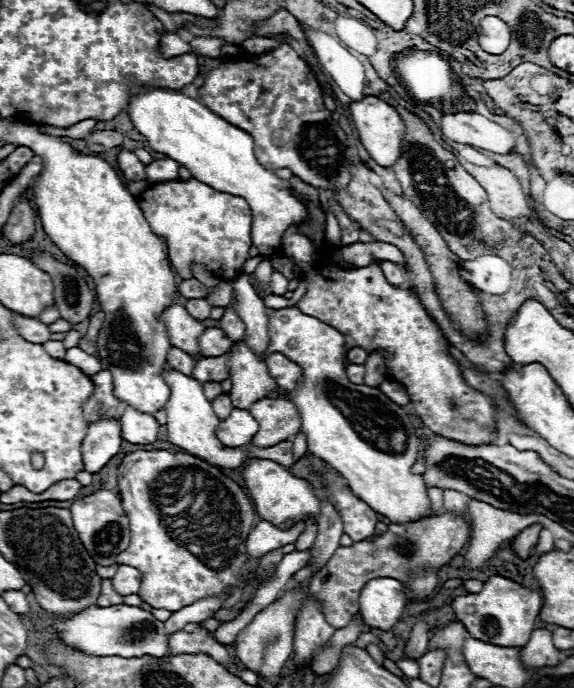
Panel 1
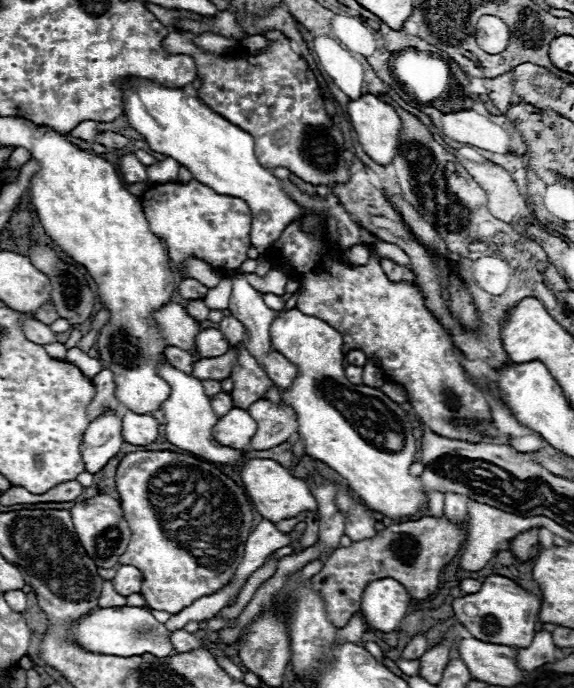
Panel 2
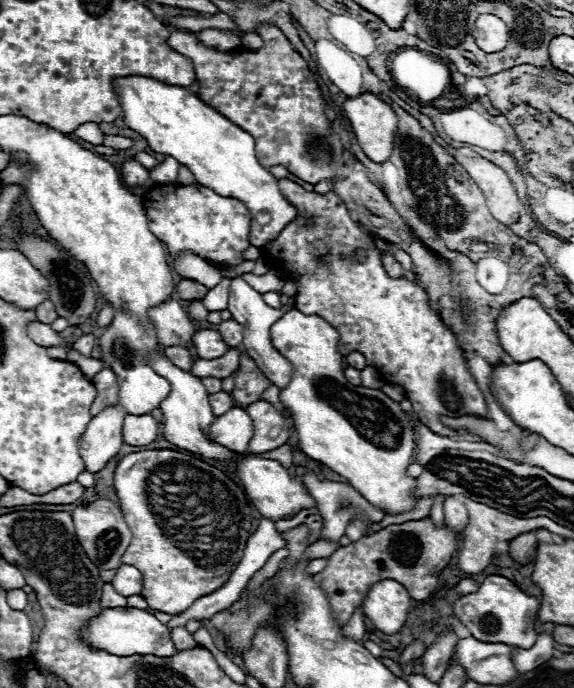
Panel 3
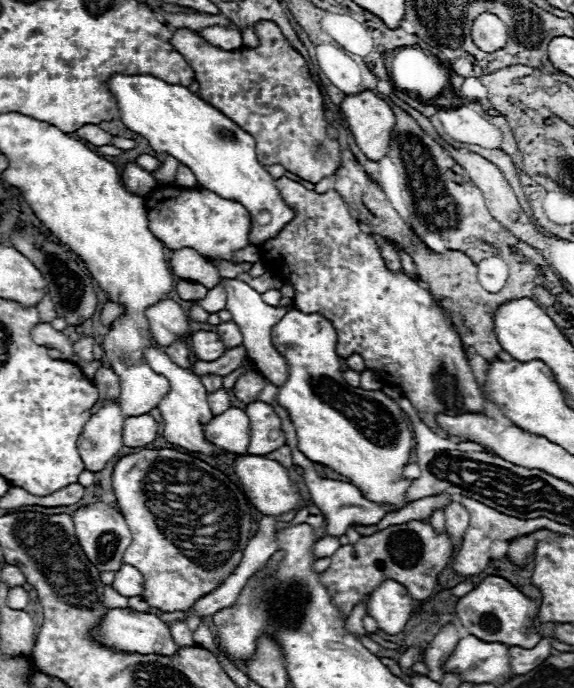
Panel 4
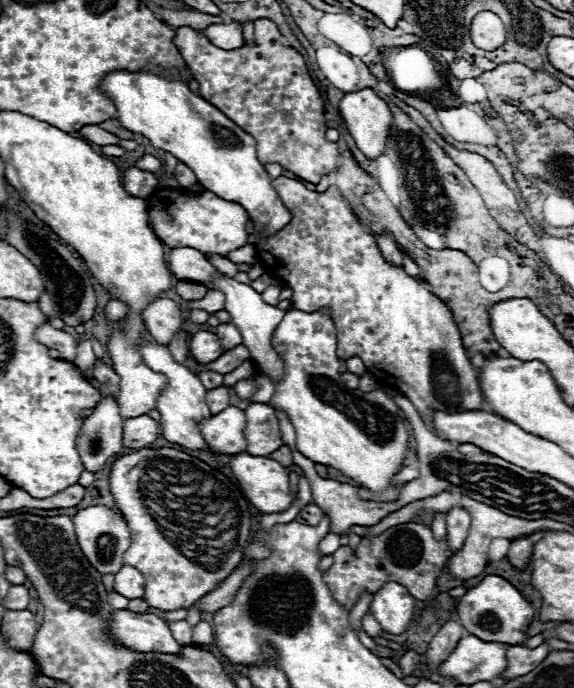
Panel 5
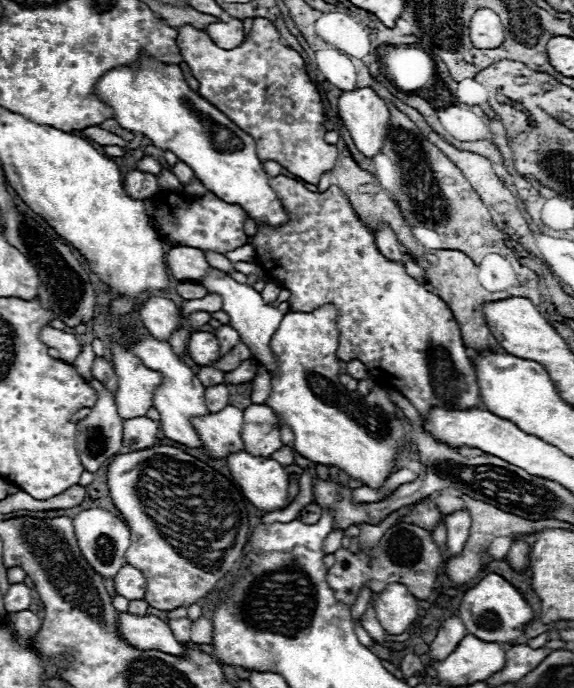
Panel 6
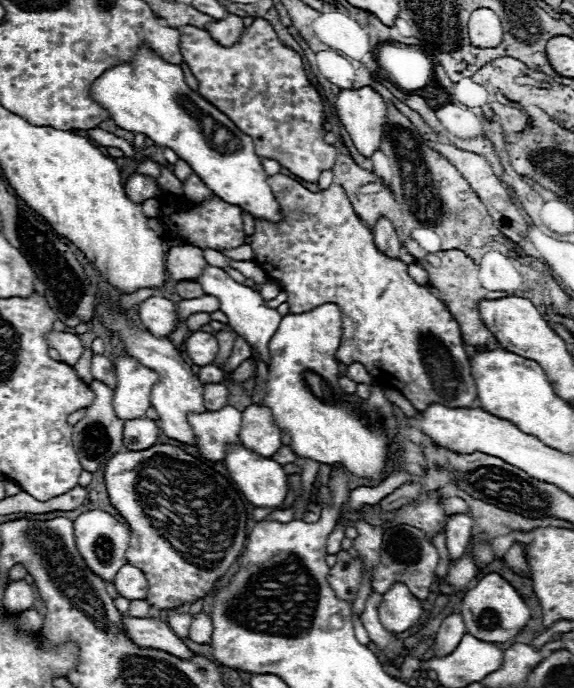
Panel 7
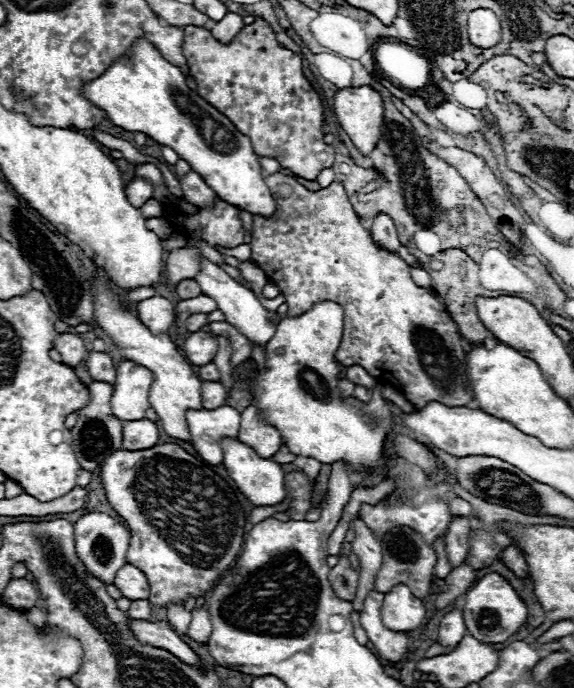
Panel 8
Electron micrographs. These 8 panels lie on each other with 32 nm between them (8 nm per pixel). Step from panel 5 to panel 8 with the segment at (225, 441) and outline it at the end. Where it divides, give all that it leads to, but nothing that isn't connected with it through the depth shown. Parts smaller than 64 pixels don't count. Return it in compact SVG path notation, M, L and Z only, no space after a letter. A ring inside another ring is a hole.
M220 406L214 410L188 410L188 430L192 434L190 444L212 466L222 464L220 438L236 438L240 426L240 412L232 406Z

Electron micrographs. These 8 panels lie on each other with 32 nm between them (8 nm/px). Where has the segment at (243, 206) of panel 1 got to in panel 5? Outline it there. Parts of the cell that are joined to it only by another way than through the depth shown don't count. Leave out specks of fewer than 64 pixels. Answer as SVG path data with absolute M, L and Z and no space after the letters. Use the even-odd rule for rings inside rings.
M160 188L148 198L148 202L150 202L150 226L156 232L156 236L170 248L190 246L204 254L226 256L228 252L248 244L246 234L246 222L250 218L248 212L240 204L226 202L208 190L202 194L190 194L184 190Z

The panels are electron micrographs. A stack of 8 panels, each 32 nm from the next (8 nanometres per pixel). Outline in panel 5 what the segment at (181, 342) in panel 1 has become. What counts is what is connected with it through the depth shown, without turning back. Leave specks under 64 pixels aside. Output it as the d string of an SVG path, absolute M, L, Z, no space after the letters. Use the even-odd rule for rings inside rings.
M168 298L152 300L142 310L142 318L144 318L152 338L160 344L168 344L176 332L184 330L184 320L186 320L182 310L178 308L178 304Z

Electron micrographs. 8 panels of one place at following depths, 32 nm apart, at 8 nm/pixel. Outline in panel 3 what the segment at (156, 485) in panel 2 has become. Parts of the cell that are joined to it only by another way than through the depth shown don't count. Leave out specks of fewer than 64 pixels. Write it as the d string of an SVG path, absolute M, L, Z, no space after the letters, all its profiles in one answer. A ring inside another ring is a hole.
M142 450L124 456L114 472L114 490L120 510L132 530L132 544L122 556L124 564L136 566L144 576L142 596L150 608L178 614L198 598L218 590L240 562L246 540L250 536L252 512L248 498L218 468L174 450Z

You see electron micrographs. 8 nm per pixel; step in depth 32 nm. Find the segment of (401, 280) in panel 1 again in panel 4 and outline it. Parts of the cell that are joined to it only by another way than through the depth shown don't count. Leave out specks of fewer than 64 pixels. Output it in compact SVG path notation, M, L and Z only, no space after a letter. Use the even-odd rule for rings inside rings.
M380 238L380 250L382 250L382 258L384 258L384 262L388 264L390 270L394 270L394 272L402 270L400 256L398 256L398 248L396 248L396 244L392 240Z

